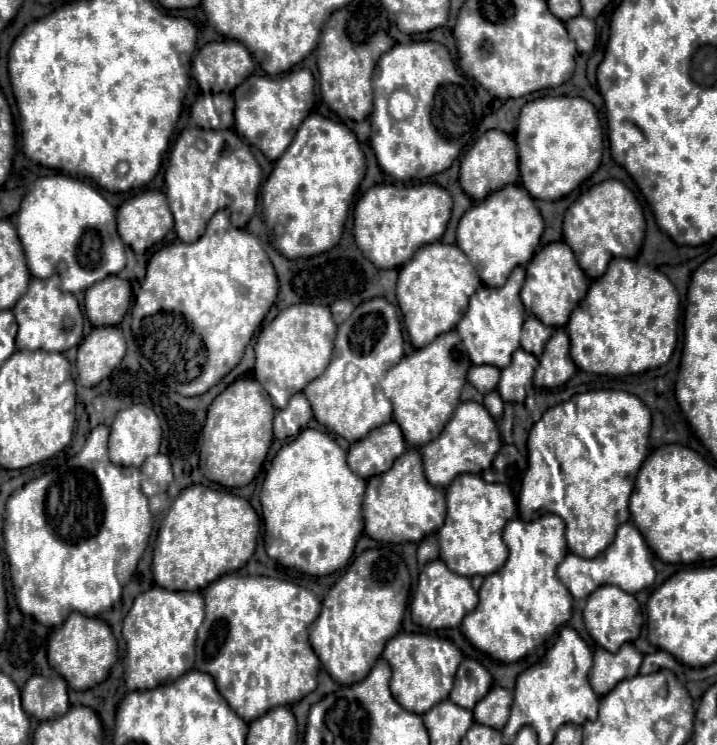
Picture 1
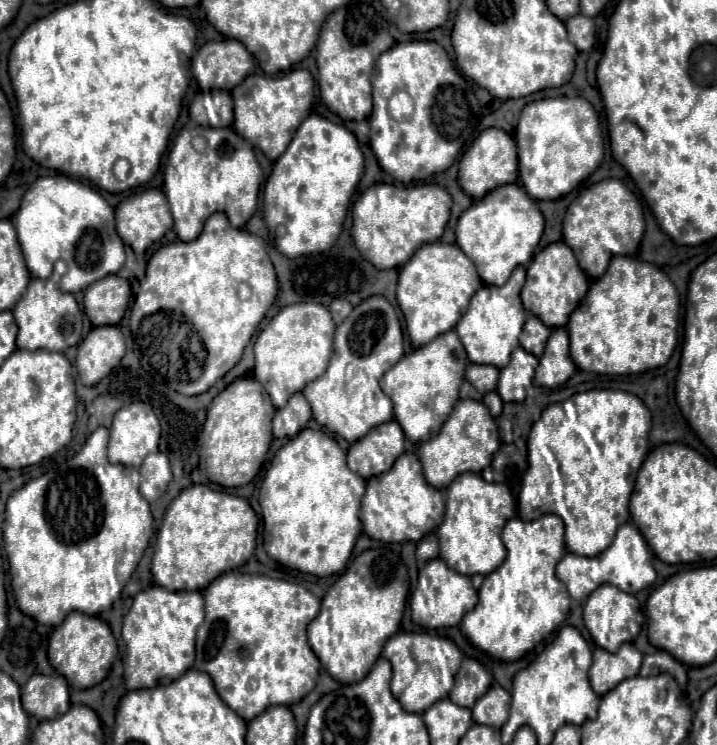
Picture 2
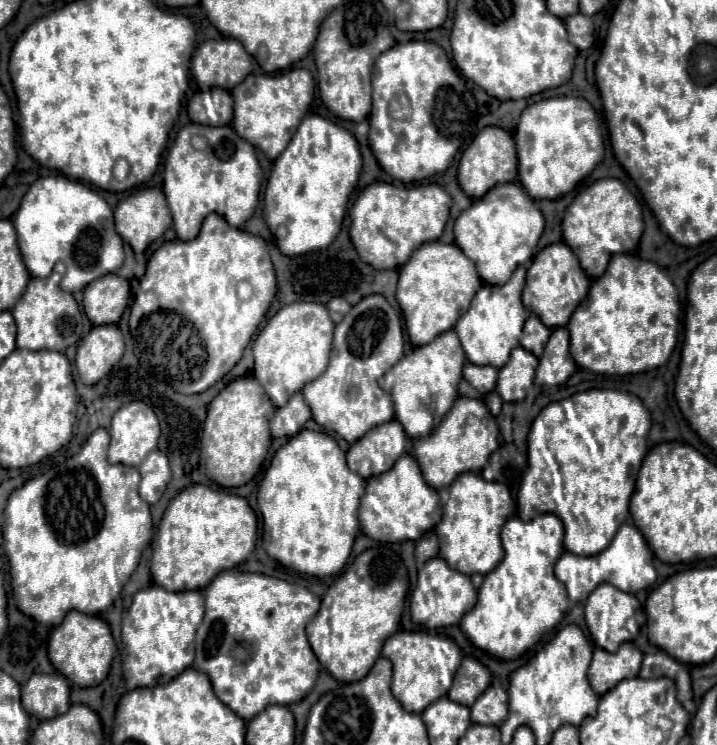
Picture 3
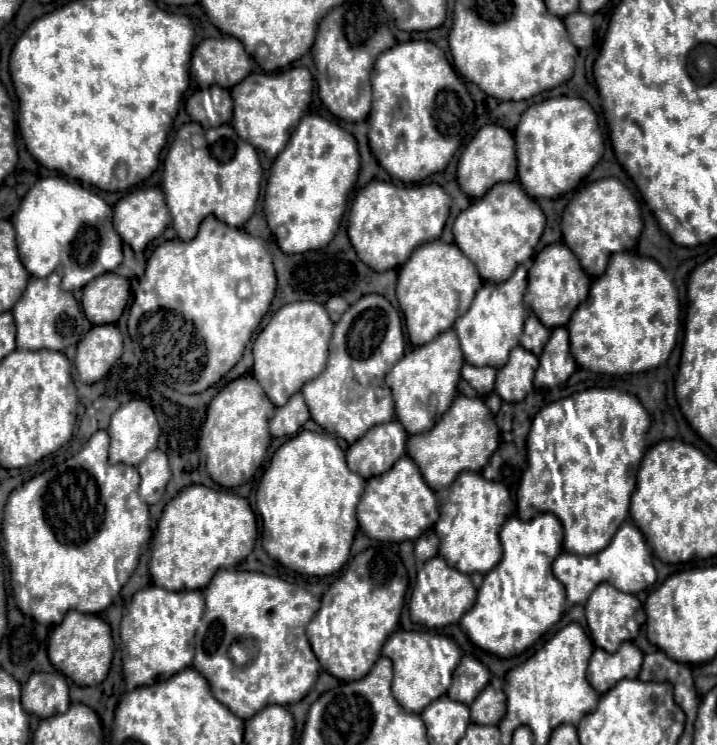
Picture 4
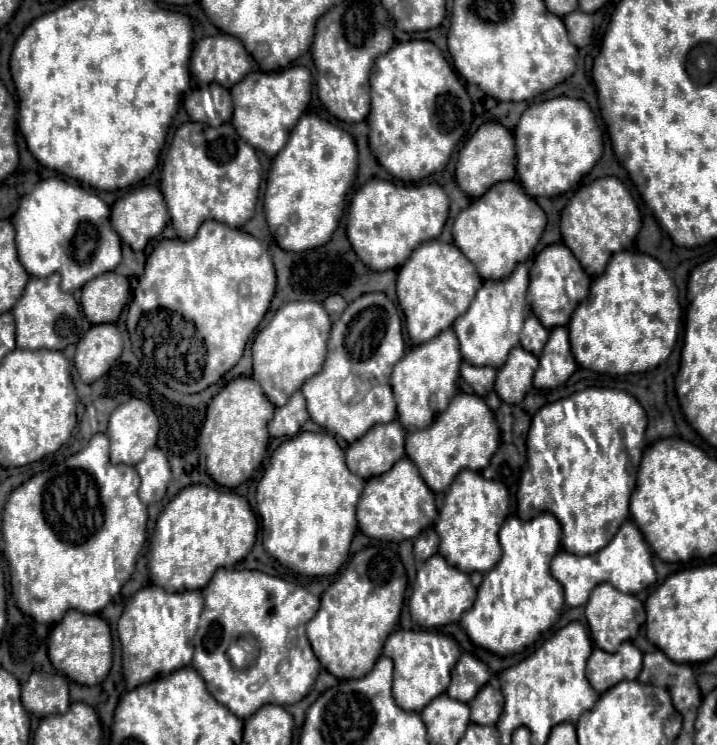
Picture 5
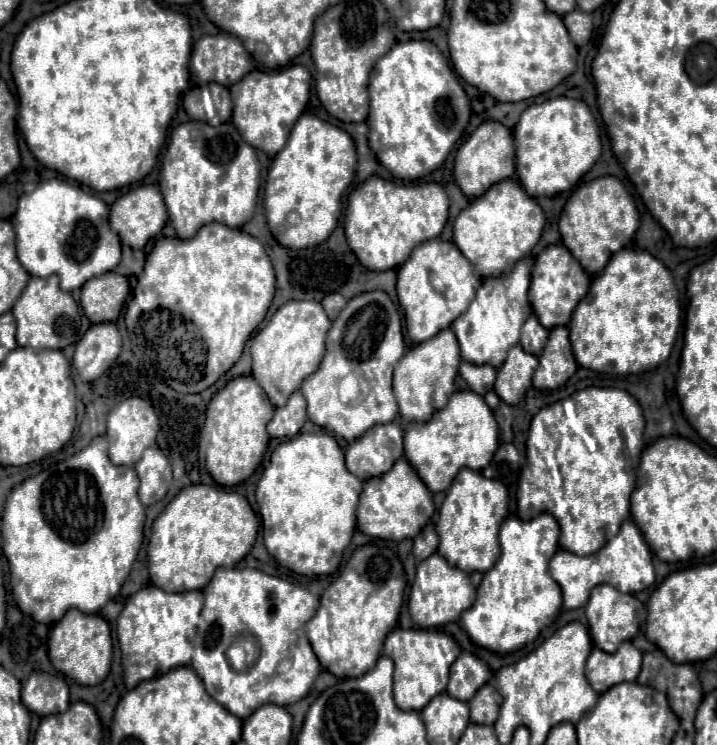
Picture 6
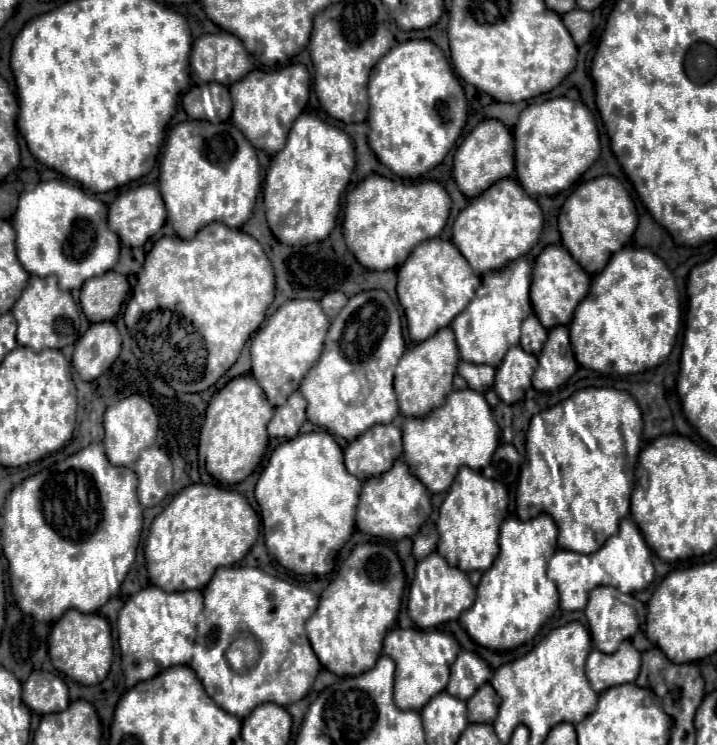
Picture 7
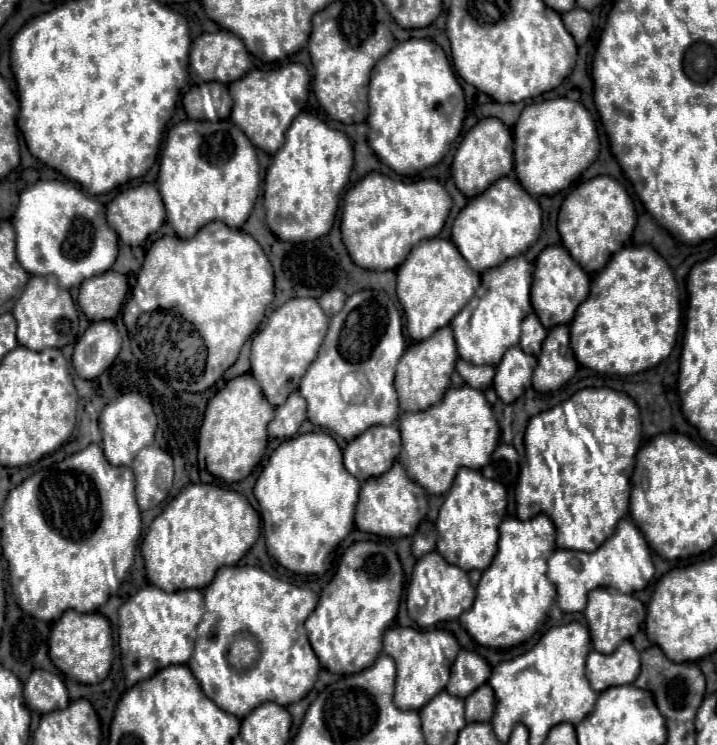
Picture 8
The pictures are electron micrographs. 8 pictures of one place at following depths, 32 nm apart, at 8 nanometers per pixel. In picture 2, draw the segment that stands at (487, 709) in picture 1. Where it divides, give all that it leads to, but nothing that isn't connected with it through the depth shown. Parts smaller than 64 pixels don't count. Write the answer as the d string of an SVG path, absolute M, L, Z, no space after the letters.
M492 684L492 688L472 708L474 722L502 728L504 720L508 720L508 700L510 692L498 684Z

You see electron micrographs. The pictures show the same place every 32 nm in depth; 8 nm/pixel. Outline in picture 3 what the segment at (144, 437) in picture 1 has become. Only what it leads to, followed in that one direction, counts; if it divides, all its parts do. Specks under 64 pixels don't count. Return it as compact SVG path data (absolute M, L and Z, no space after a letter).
M130 402L122 406L110 424L110 464L138 466L160 438L160 424L152 406L144 402Z

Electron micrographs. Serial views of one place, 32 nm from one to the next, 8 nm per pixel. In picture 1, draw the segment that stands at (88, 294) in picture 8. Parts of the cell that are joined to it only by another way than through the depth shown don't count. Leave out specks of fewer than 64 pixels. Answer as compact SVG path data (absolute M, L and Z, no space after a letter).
M106 276L86 290L86 316L98 326L118 326L132 304L132 288L120 276Z

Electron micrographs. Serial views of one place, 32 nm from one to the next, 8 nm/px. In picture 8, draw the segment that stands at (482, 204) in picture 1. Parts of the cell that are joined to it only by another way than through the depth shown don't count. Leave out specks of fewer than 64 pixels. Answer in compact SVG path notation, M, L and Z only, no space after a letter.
M506 176L462 208L452 226L452 242L466 258L470 268L482 274L488 268L496 268L496 264L508 260L508 256L524 254L538 240L540 230L542 210L538 202L528 192L524 192L514 176Z

